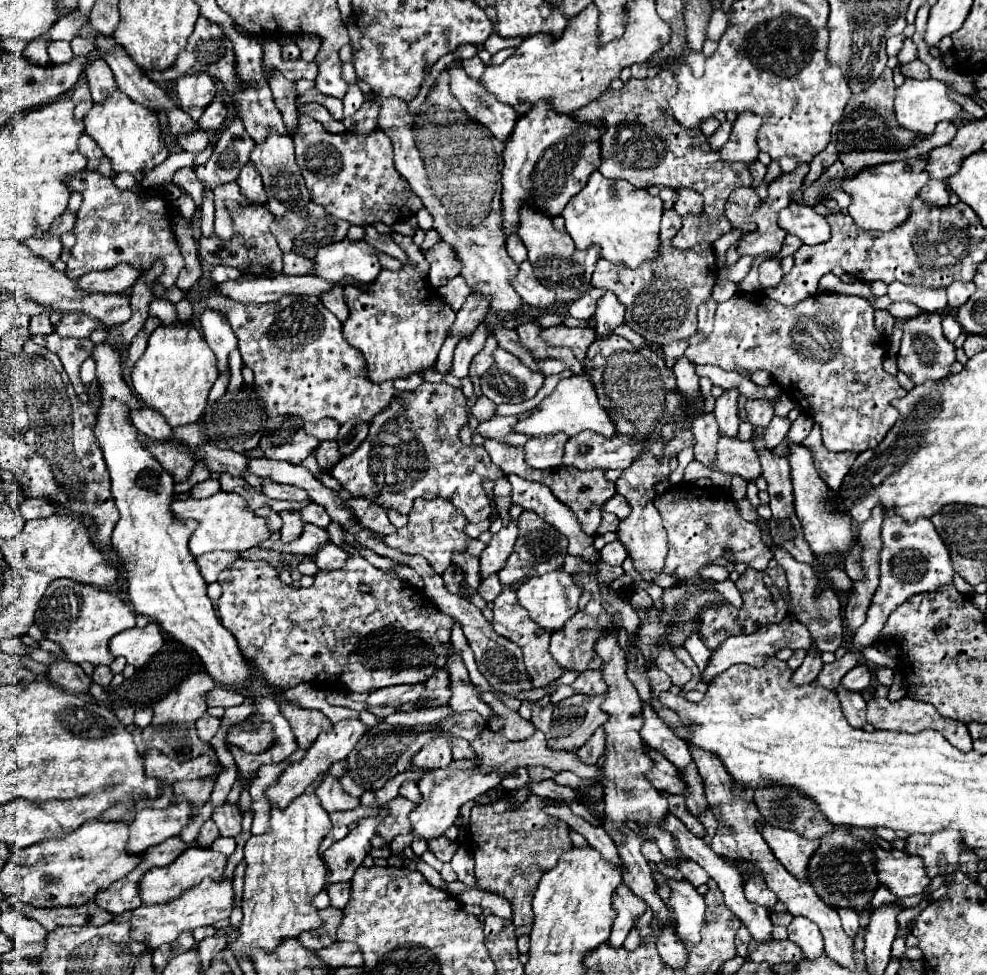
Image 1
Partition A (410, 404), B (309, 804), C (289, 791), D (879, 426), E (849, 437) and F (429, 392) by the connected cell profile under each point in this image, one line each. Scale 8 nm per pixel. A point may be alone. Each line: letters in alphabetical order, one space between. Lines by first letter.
A F
B
C
D E

